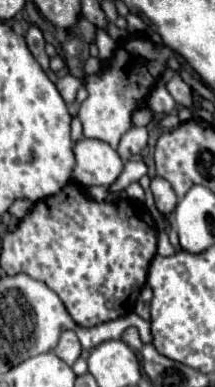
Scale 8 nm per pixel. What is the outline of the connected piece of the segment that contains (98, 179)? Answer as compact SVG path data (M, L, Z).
M97 139L75 143L77 165L73 177L83 185L111 185L123 171L123 161L113 147Z

